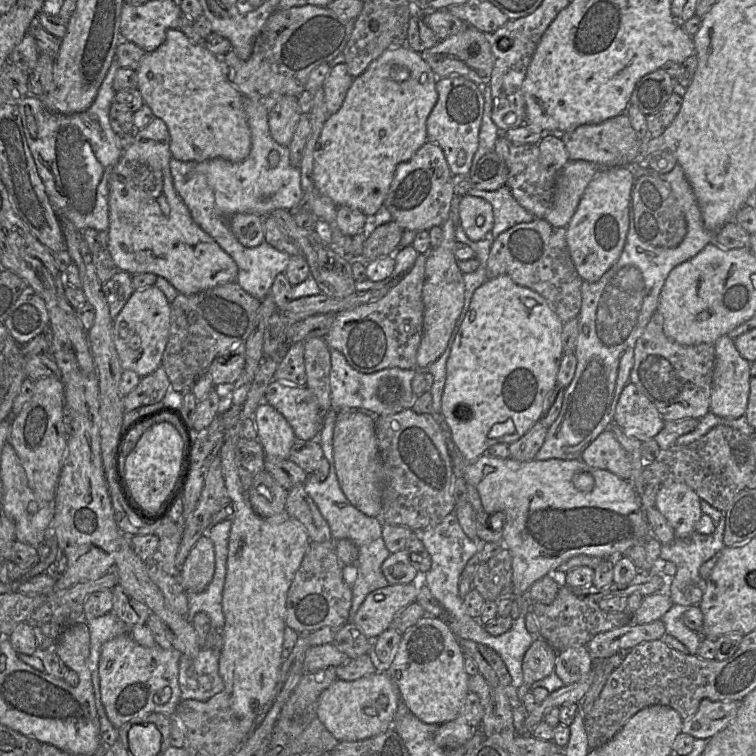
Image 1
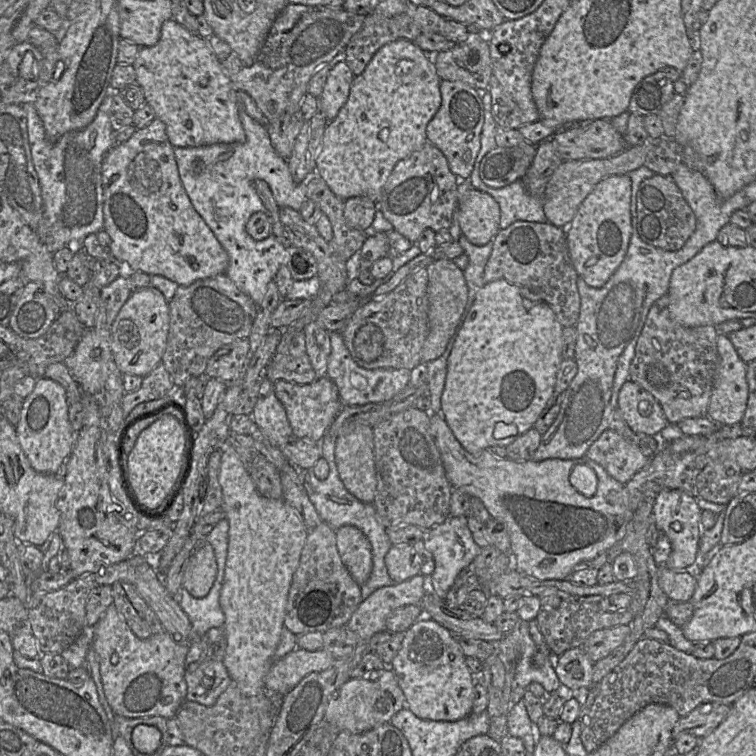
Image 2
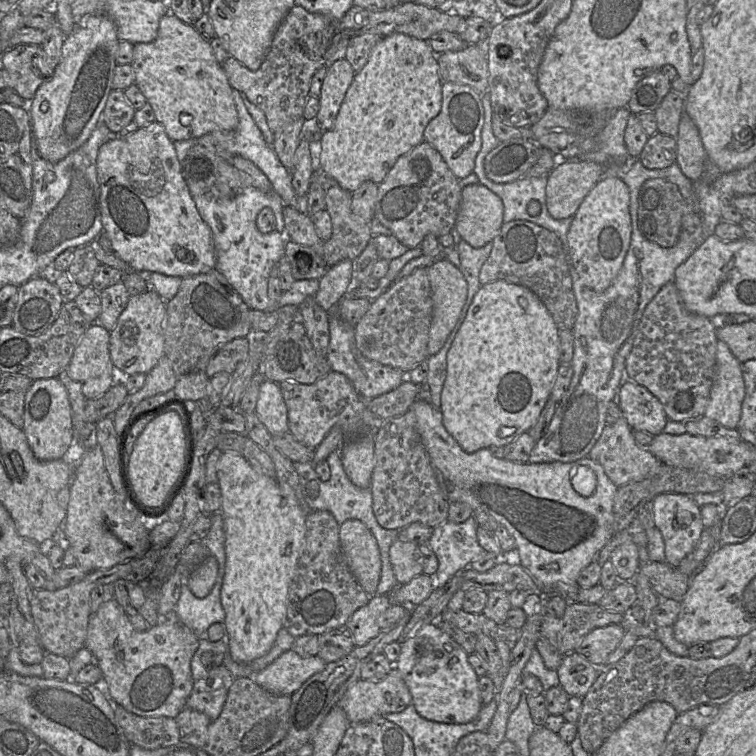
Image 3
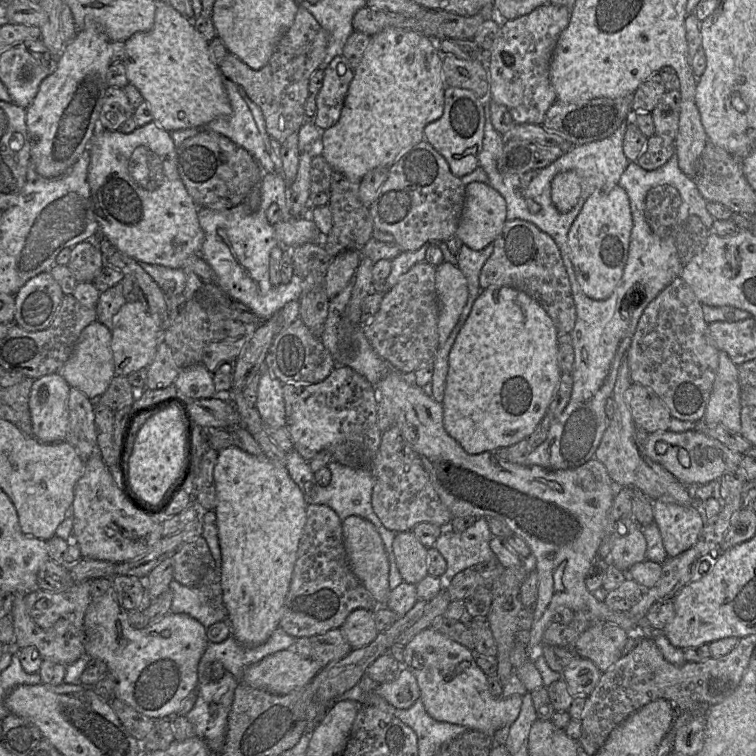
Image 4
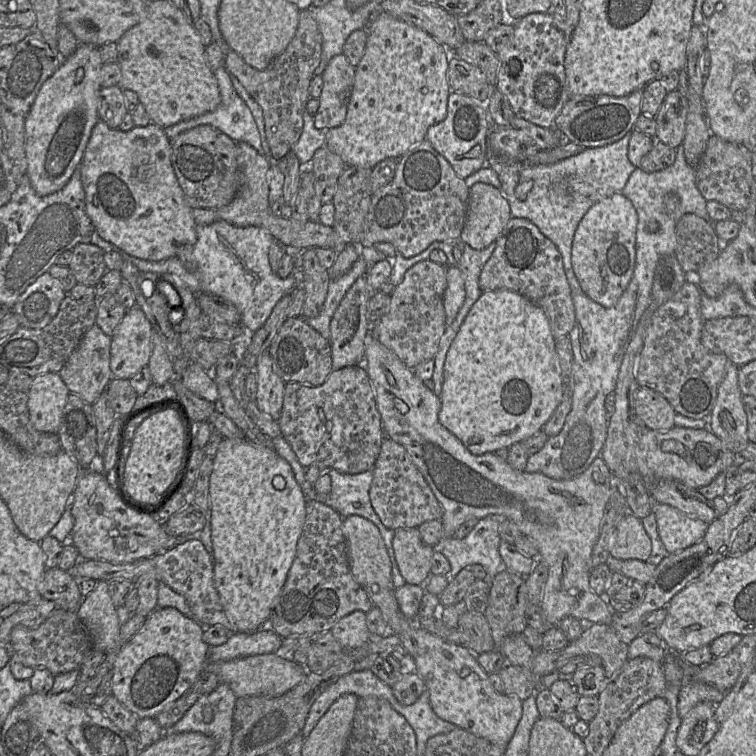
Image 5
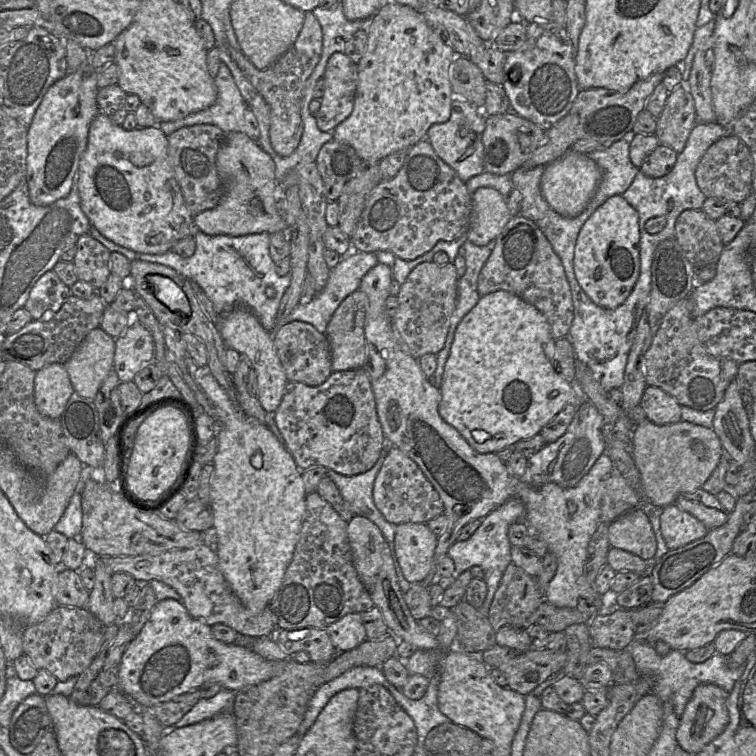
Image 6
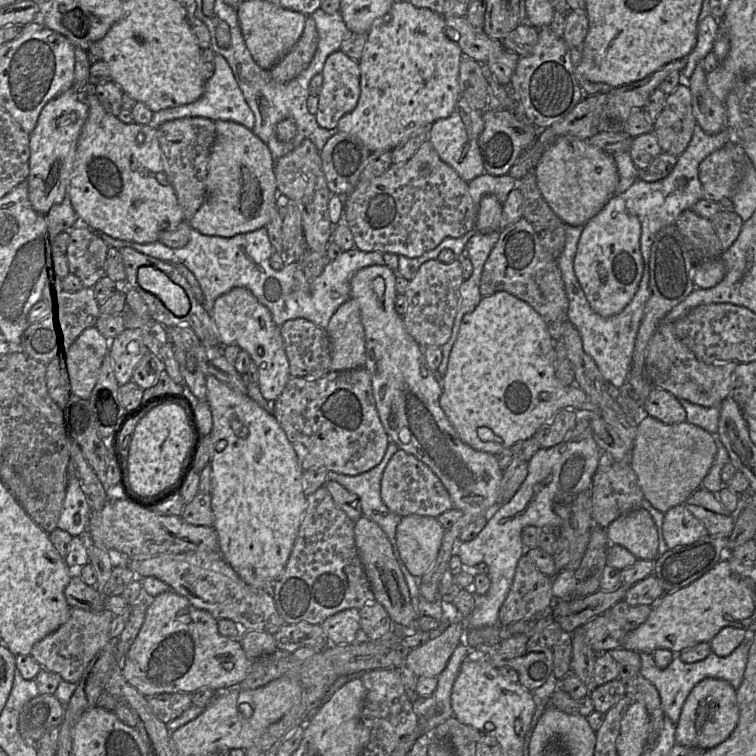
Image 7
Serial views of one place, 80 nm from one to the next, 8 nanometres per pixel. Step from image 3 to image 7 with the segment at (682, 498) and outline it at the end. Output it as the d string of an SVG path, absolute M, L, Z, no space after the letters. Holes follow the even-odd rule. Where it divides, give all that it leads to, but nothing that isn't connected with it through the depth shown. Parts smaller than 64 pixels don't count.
M684 504L664 513L662 532L668 549L691 544L709 534L703 523Z

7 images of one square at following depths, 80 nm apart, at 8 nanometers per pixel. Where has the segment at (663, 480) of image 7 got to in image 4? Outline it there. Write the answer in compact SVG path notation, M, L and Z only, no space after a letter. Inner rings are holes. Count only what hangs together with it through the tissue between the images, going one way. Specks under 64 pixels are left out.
M696 430L685 432L656 431L650 433L645 442L645 450L650 459L669 471L684 485L705 485L720 480L726 473L739 467L743 454L733 451L717 439ZM658 442L667 442L669 448L663 454L656 450ZM680 449L685 449L690 457L690 466L684 467L678 459Z

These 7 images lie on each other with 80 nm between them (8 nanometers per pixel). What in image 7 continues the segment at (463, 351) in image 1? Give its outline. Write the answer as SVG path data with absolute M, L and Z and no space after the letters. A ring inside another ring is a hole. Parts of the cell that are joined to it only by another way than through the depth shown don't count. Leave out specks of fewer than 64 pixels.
M506 291L482 297L476 308L463 316L443 376L439 405L465 444L477 451L497 455L515 443L531 438L559 410L570 408L600 413L598 405L580 387L564 385L556 377L554 342L541 315ZM480 427L491 429L501 442L479 439L477 430Z

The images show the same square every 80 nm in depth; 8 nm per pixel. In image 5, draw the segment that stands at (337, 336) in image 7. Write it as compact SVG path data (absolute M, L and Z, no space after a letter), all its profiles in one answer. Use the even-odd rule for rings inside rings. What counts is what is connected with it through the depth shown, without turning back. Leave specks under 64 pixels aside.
M361 275L336 309L330 322L333 370L364 363L364 351L371 331L367 319L368 301L372 295L373 293L367 284L367 275Z

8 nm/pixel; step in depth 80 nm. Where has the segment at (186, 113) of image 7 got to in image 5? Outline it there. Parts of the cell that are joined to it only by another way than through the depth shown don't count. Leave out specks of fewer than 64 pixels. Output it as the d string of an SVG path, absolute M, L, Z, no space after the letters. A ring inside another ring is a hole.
M224 64L214 73L218 81L221 94L221 102L219 106L211 112L204 113L189 120L181 121L177 124L164 128L165 134L171 140L177 137L180 133L189 129L200 125L210 125L227 134L234 141L246 142L254 147L260 154L264 154L260 133L255 119L245 101L236 92L231 81L231 76L224 67Z

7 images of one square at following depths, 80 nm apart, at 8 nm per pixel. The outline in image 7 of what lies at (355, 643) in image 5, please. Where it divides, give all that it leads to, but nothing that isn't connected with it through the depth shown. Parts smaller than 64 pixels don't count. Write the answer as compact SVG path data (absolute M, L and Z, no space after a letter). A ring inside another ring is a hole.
M345 609L321 623L331 645L349 644L362 637L358 611L359 609Z

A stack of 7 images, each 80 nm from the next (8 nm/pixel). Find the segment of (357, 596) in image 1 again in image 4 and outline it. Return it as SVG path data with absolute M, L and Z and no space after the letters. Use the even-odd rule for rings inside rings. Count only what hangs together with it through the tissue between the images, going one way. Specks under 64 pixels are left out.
M293 449L286 454L287 471L292 480L301 489L304 499L308 505L321 504L329 506L337 513L342 521L345 520L348 516L357 515L366 520L369 520L376 527L382 538L389 559L389 588L391 591L404 581L399 573L399 570L397 569L392 548L396 532L387 529L373 510L371 503L373 476L370 468L351 468L336 461L330 461L326 466L331 471L331 481L327 486L322 486L317 482L315 474L310 468L309 462L303 459L296 450Z

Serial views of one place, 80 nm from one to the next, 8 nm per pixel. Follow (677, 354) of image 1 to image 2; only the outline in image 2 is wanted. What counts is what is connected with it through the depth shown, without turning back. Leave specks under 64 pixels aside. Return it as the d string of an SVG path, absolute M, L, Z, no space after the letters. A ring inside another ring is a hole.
M664 294L649 309L629 367L629 380L643 387L657 400L668 424L678 424L686 418L707 416L717 367L718 333L711 325L680 325L671 317L668 305L668 295Z

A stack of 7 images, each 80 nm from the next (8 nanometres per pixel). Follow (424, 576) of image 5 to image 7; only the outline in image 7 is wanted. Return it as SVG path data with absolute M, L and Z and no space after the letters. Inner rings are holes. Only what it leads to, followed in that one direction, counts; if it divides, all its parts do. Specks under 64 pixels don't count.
M411 514L401 518L395 540L410 574L421 577L428 571L437 557L444 531L434 517Z

